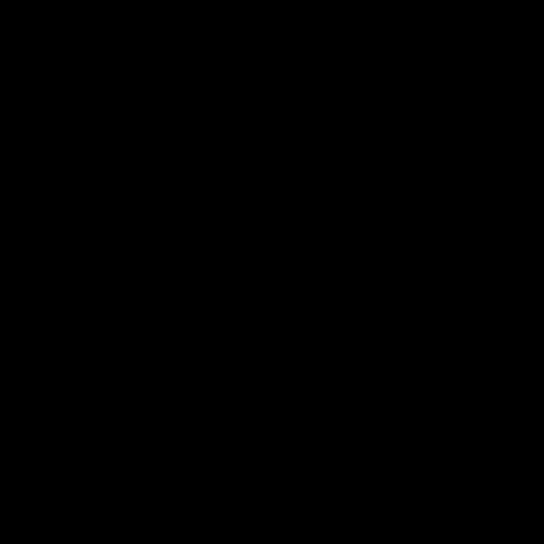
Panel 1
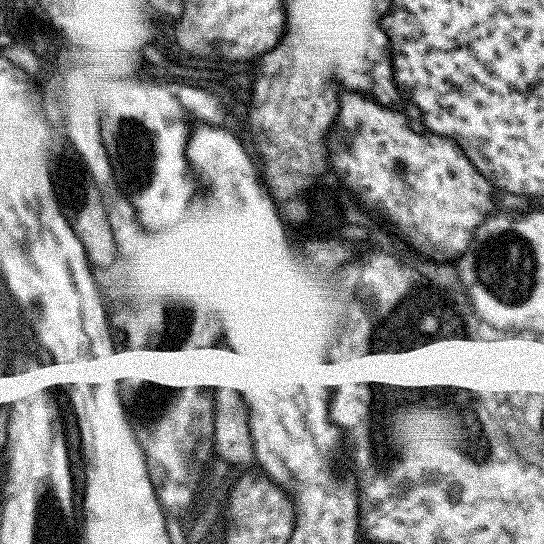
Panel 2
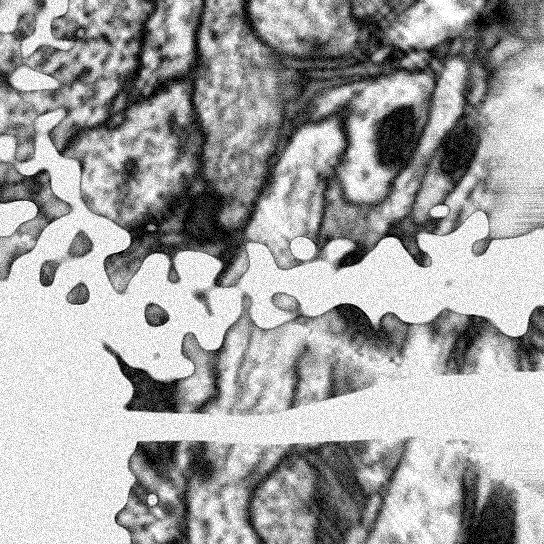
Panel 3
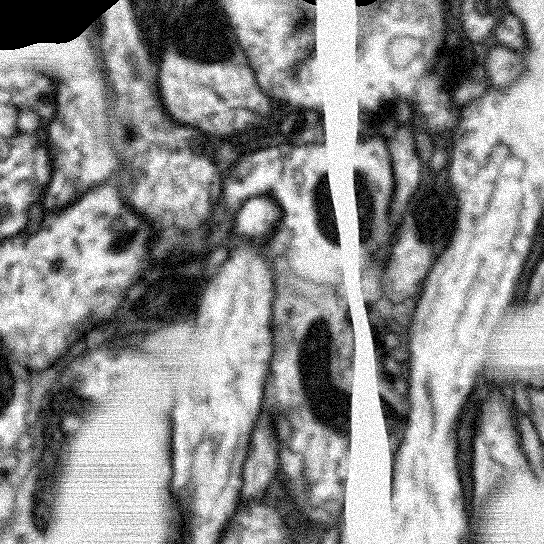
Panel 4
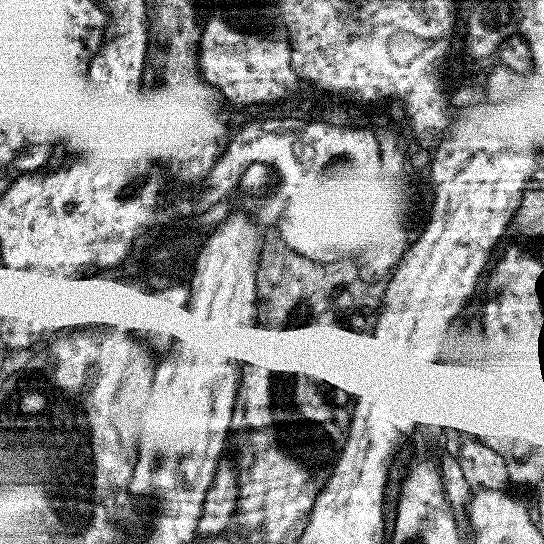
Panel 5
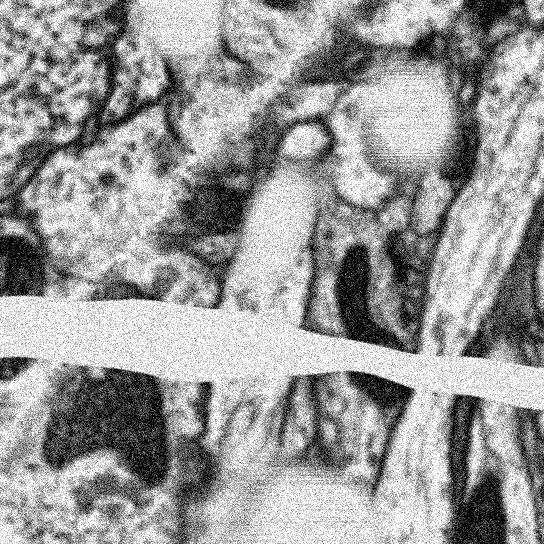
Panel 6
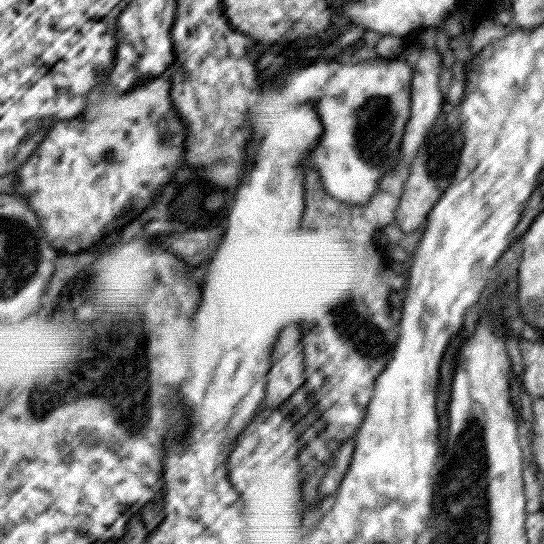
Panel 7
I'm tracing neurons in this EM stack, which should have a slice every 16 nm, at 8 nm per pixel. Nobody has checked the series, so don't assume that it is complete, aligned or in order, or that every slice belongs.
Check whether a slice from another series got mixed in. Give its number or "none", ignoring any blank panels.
none

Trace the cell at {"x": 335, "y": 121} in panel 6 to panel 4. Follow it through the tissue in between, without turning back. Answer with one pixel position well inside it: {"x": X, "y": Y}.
{"x": 323, "y": 222}

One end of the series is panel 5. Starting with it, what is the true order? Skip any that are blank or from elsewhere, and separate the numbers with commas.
5, 4, 6, 7, 2, 3

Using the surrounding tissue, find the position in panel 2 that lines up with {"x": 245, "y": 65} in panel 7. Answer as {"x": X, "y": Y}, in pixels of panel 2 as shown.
{"x": 262, "y": 83}

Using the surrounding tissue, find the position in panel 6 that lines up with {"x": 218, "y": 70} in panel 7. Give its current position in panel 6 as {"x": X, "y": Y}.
{"x": 216, "y": 96}

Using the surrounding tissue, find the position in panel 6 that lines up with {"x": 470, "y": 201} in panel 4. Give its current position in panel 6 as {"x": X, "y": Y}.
{"x": 490, "y": 138}

